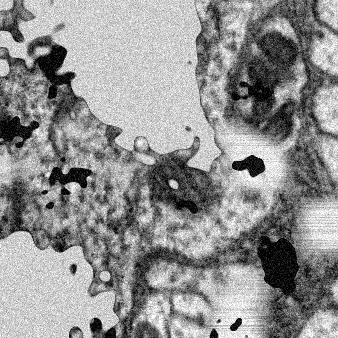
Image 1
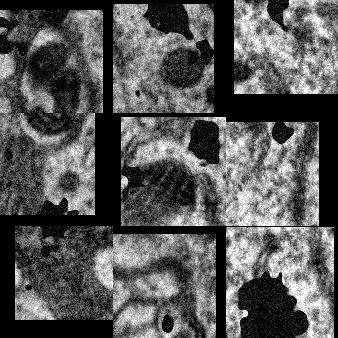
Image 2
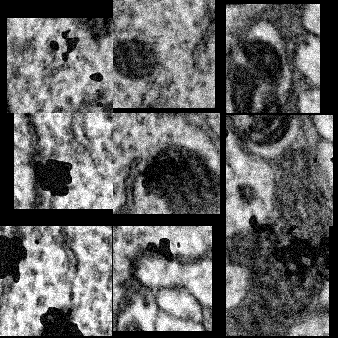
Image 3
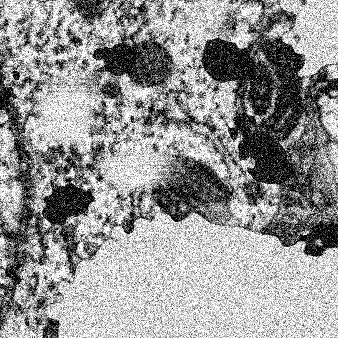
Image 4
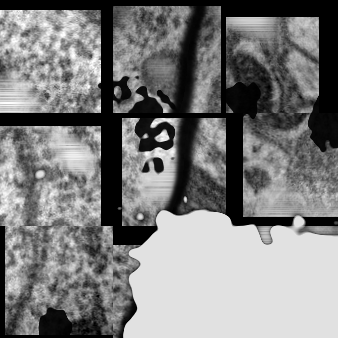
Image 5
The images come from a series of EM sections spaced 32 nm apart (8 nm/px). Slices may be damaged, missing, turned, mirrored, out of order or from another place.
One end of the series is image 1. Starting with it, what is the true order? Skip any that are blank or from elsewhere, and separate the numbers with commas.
1, 2, 3, 4, 5

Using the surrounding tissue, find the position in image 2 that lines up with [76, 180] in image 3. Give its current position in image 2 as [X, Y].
[256, 206]

